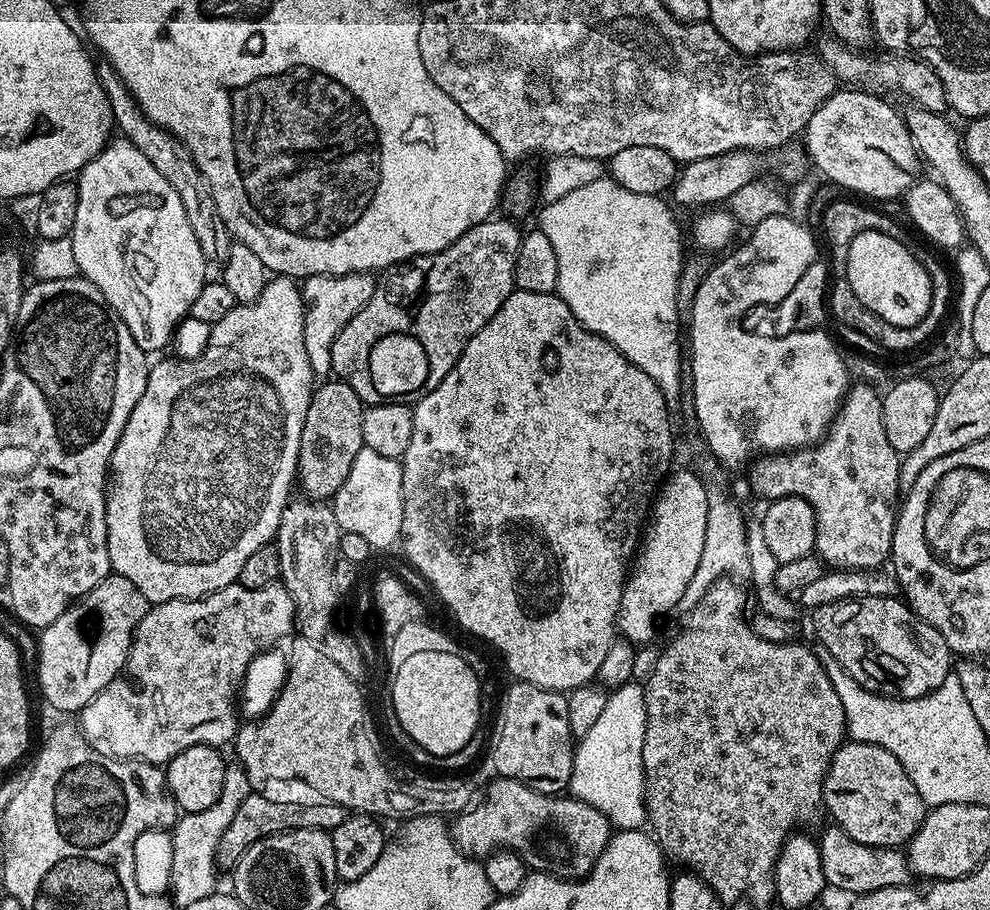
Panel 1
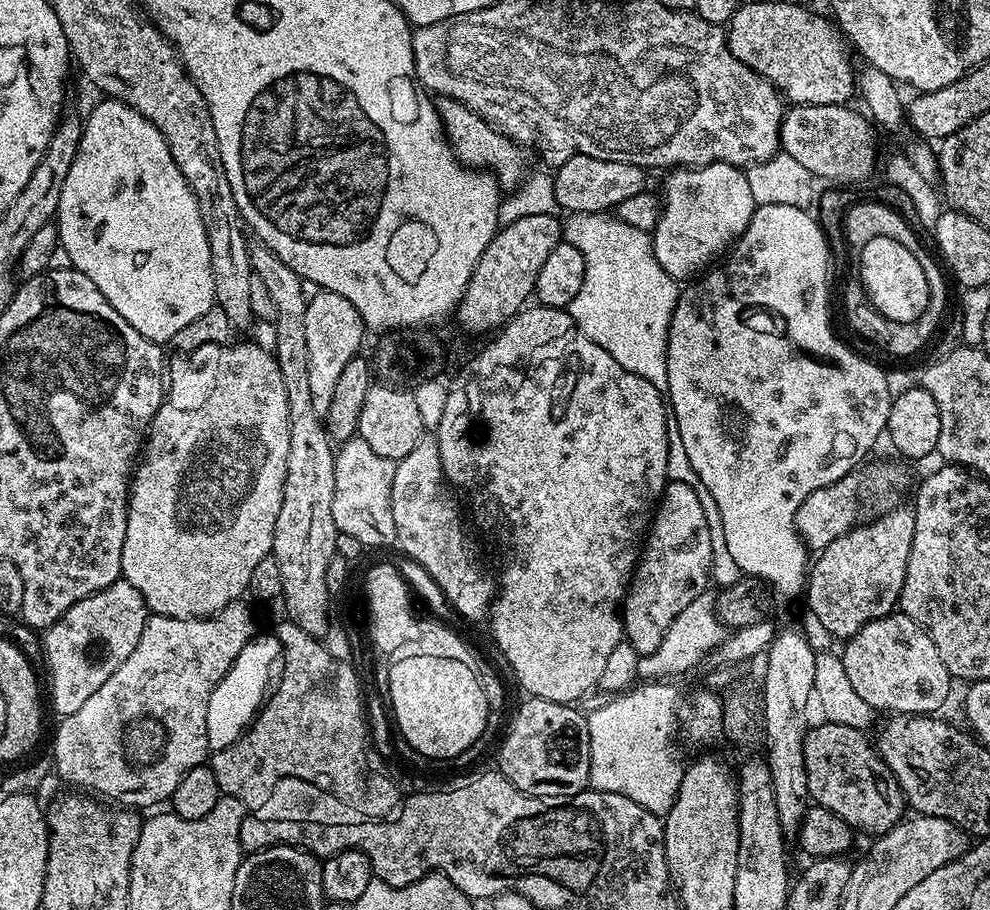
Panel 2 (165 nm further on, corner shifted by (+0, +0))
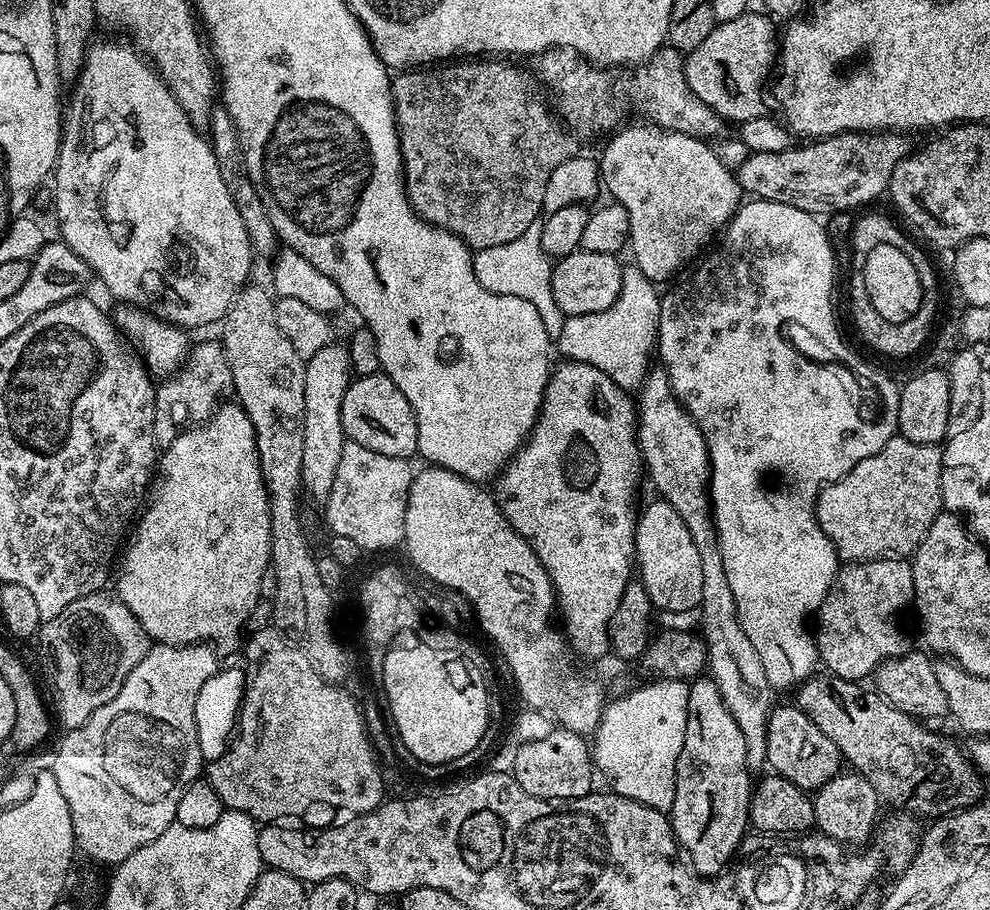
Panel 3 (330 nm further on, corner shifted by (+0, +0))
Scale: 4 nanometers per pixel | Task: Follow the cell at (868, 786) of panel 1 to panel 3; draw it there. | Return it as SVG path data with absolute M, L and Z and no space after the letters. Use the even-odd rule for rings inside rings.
M795 706L789 708L773 707L768 716L766 734L766 764L775 775L794 782L794 786L805 790L821 788L830 778L842 770L842 757L838 746L814 726L814 722Z

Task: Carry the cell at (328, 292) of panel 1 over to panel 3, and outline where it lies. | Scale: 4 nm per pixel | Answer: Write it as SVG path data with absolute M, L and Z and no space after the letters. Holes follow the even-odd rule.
M333 342L322 346L304 365L306 370L306 406L304 407L304 441L302 442L302 488L314 503L327 505L330 490L334 490L334 474L338 474L338 461L342 458L342 446L346 443L342 426L342 398L346 398L348 385L354 376L350 371L352 363L348 349L343 343Z

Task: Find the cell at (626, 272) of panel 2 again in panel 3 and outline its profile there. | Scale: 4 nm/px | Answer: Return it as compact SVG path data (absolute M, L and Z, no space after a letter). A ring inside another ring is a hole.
M635 266L625 267L622 290L613 304L598 314L578 314L565 319L560 336L554 340L555 347L556 344L560 347L561 357L586 362L602 370L602 374L609 376L619 388L639 389L648 376L651 360L654 360L662 299L656 288L654 281Z

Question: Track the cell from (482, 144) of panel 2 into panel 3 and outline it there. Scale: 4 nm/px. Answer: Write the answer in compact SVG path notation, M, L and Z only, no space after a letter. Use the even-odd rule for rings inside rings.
M464 58L461 64L448 62L443 66L428 66L423 70L404 70L391 77L392 105L396 111L396 128L400 132L400 153L404 163L404 190L408 201L416 209L417 214L436 228L444 228L452 232L468 245L469 249L501 246L513 243L529 229L542 212L546 182L550 182L550 174L554 174L557 166L562 166L566 158L577 155L577 137L532 93L532 84L528 76L520 68L512 64L503 64L500 58Z

